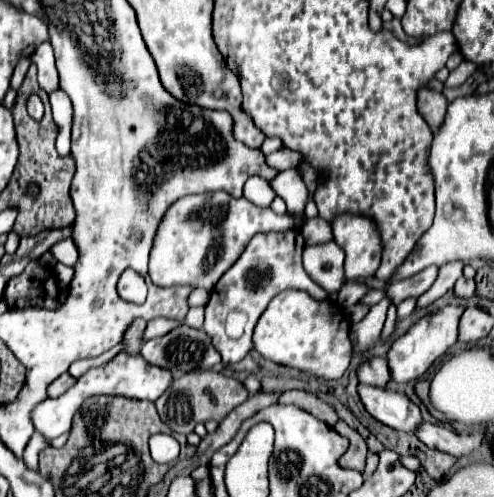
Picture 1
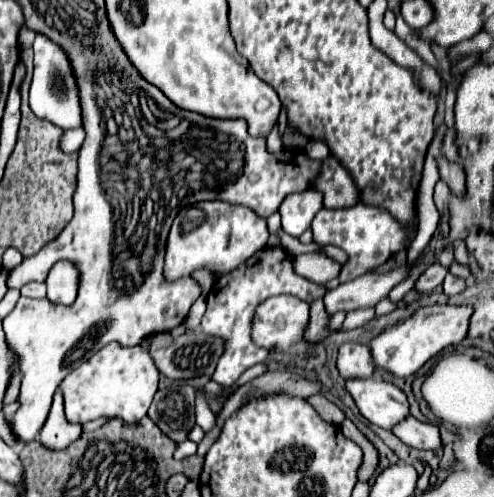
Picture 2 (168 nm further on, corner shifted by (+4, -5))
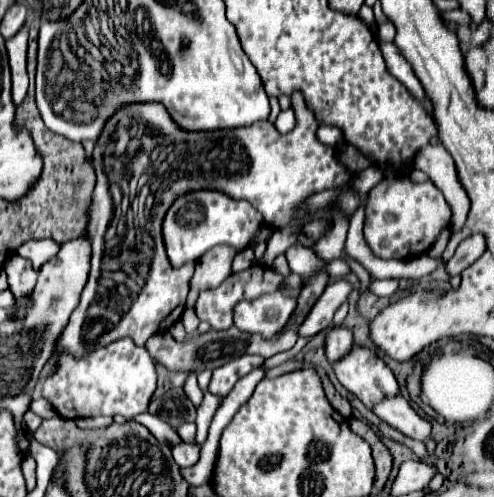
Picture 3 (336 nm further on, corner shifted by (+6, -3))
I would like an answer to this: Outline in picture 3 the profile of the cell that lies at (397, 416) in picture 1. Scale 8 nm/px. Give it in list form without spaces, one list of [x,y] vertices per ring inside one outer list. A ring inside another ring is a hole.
[[[354,346],[346,358],[336,362],[334,374],[338,382],[368,410],[372,410],[376,402],[392,398],[400,392],[392,370],[374,352],[362,346]]]

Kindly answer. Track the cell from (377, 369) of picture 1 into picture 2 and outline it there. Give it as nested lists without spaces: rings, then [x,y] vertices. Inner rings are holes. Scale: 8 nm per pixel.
[[[346,342],[338,350],[338,372],[342,378],[368,378],[374,372],[374,366],[370,362],[372,354],[368,346],[356,344],[356,342]]]

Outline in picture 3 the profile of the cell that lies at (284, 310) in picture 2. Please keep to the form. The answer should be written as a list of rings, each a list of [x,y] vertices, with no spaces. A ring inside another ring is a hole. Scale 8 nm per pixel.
[[[282,292],[266,294],[254,300],[244,300],[234,308],[234,326],[248,334],[272,338],[284,328],[294,308],[296,300]]]

